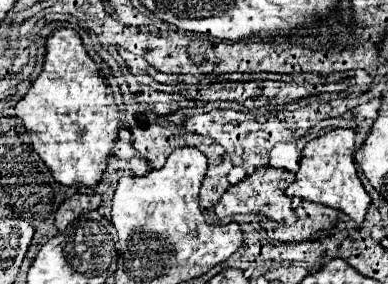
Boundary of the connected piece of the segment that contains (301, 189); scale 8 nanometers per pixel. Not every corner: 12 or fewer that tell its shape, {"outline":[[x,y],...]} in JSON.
{"outline":[[352,128],[302,150],[286,194],[362,222],[370,196],[356,172]]}

